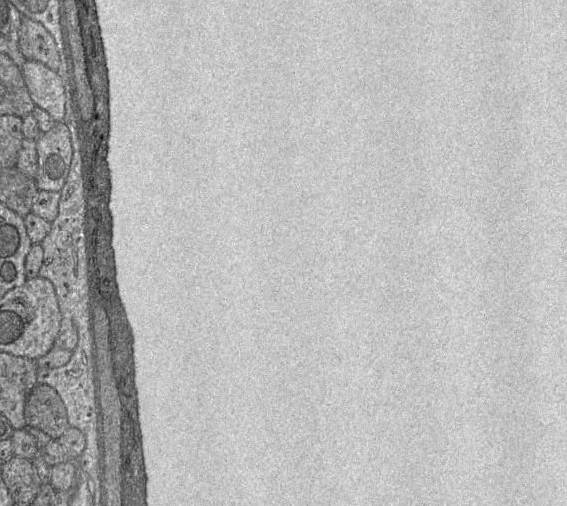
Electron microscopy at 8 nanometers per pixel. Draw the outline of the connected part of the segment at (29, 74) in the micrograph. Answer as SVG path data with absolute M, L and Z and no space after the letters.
M26 60L21 70L34 104L45 110L55 122L61 122L65 113L65 90L58 73L32 60Z

